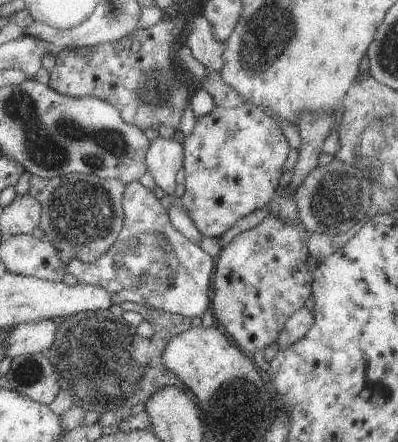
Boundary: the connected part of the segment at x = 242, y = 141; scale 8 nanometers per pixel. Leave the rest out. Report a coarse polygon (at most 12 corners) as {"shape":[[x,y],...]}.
{"shape":[[262,108],[180,139],[182,205],[220,238],[276,196],[291,147]]}

